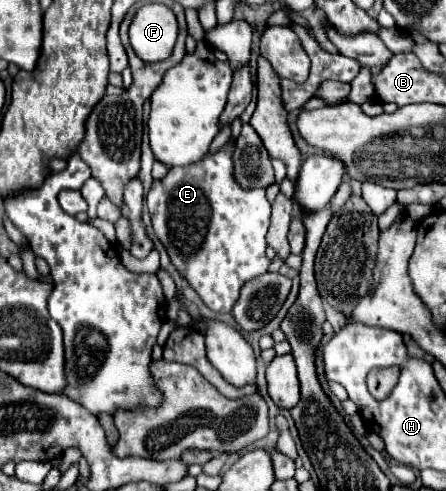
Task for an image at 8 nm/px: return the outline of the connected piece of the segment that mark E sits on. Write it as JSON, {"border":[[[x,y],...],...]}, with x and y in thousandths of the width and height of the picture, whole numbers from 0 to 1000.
{"border":[[[502,295],[489,312],[462,316],[462,320],[448,324],[444,332],[430,332],[430,336],[422,336],[422,340],[413,340],[413,344],[408,344],[408,340],[386,340],[368,365],[341,373],[341,385],[336,385],[336,393],[332,393],[332,426],[336,426],[341,462],[345,462],[350,483],[354,483],[354,487],[363,491],[363,499],[372,503],[372,511],[377,511],[377,519],[381,519],[390,544],[399,548],[399,556],[404,556],[408,564],[417,564],[417,572],[422,572],[422,576],[430,580],[430,589],[448,601],[448,609],[457,613],[457,621],[462,621],[466,629],[475,629],[475,633],[484,633],[484,637],[516,637],[520,625],[525,625],[525,617],[529,617],[529,609],[534,609],[534,597],[538,597],[543,580],[547,580],[552,572],[565,572],[570,564],[578,564],[578,560],[587,560],[587,556],[601,552],[605,527],[596,523],[592,507],[596,507],[596,475],[601,475],[601,462],[605,462],[605,413],[601,413],[601,405],[596,405],[596,397],[592,397],[587,385],[547,389],[547,385],[525,369],[525,360],[520,360],[520,295]]]}

